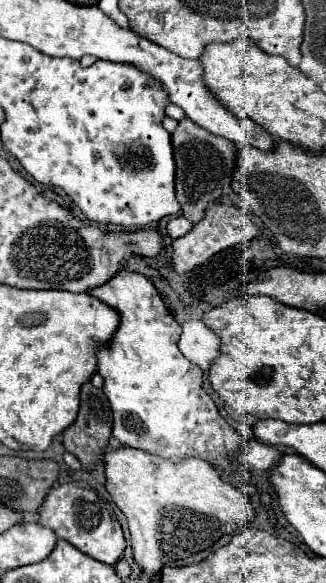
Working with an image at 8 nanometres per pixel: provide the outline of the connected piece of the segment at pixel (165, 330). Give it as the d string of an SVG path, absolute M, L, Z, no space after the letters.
M118 271L88 295L120 311L120 323L108 345L96 349L98 373L104 379L104 395L112 407L112 435L130 447L152 451L164 459L202 457L232 471L228 459L242 453L244 439L222 419L214 401L202 389L202 369L190 363L178 349L182 327L164 307L152 281L134 271Z

